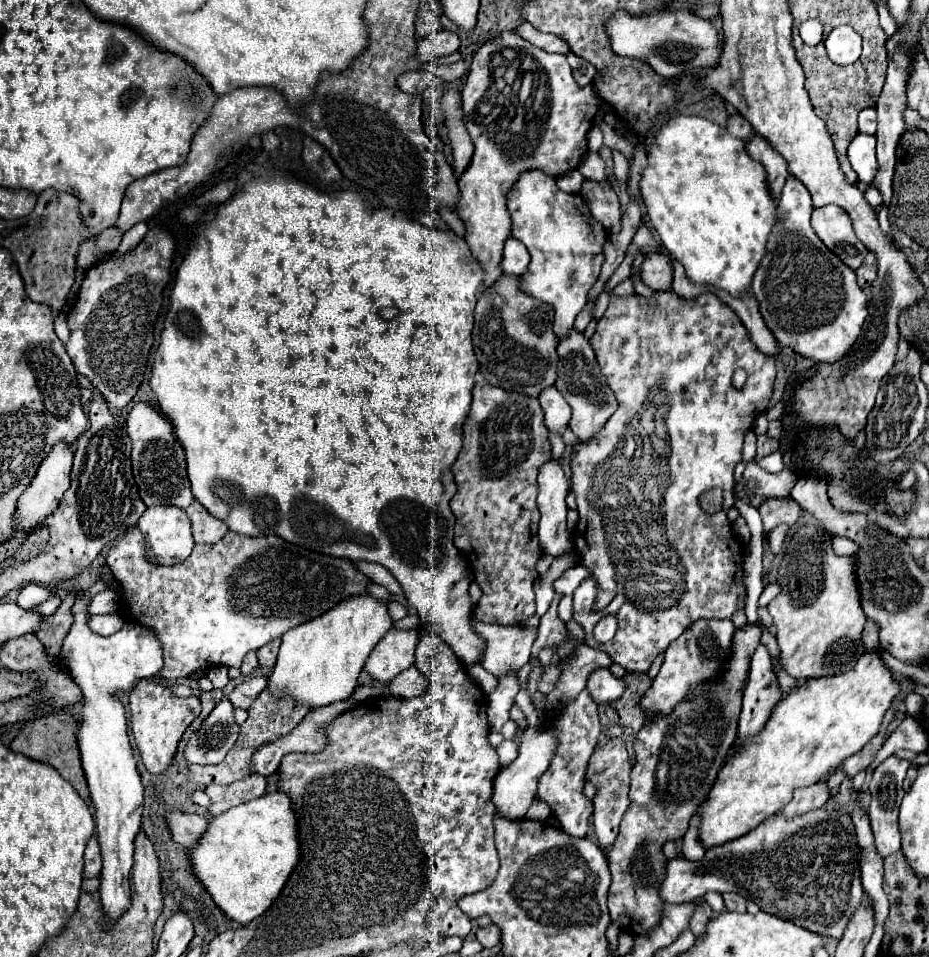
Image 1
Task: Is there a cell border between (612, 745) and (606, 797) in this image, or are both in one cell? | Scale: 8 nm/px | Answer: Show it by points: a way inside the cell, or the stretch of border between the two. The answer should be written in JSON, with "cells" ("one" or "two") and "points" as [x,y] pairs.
{"cells":"one","points":[[618,751],[613,770],[605,784]]}

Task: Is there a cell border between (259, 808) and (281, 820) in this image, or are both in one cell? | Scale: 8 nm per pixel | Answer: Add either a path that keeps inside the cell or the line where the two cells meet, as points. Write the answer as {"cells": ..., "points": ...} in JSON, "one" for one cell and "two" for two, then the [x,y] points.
{"cells":"one","points":[[271,812]]}

